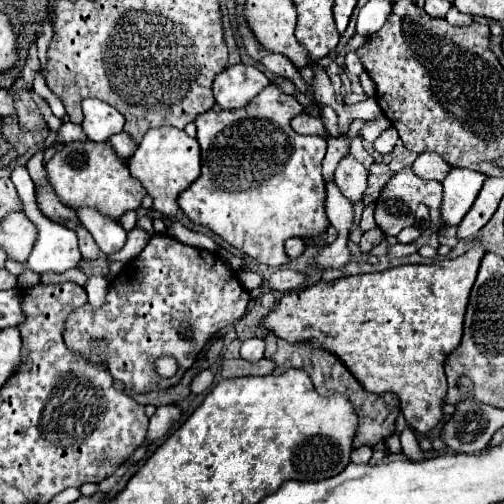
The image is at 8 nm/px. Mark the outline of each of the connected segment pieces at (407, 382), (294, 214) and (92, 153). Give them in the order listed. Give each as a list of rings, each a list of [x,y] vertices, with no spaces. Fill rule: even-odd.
[[[476,244],[468,252],[452,260],[416,266],[396,266],[376,274],[346,276],[334,282],[318,282],[302,290],[298,288],[284,294],[276,308],[268,312],[258,326],[268,332],[274,332],[278,338],[290,344],[310,344],[314,348],[324,348],[332,352],[372,394],[398,394],[402,414],[408,426],[414,432],[426,434],[442,420],[442,398],[446,394],[444,358],[462,340],[462,322],[468,296],[484,254],[484,248]]]
[[[268,84],[244,108],[204,112],[196,120],[202,148],[202,174],[178,196],[178,206],[190,222],[212,230],[230,246],[268,266],[290,262],[284,252],[284,242],[288,238],[320,236],[330,226],[324,212],[326,182],[320,168],[326,154],[326,138],[302,136],[292,130],[290,118],[300,112],[300,104],[296,100],[292,104],[292,100],[294,98],[284,94],[276,84]]]
[[[76,140],[64,144],[62,150],[58,150],[46,164],[46,172],[60,202],[74,210],[80,206],[98,208],[104,216],[112,216],[114,220],[128,210],[138,210],[142,206],[142,198],[146,196],[146,188],[130,174],[128,164],[118,158],[110,142],[98,144],[92,140]]]

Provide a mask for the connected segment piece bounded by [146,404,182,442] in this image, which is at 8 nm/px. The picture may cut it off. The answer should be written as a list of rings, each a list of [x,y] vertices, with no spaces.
[[[174,404],[158,406],[156,414],[150,418],[146,440],[154,442],[154,440],[162,438],[176,424],[176,420],[180,420],[180,416],[182,416],[182,410],[178,406],[174,406]]]

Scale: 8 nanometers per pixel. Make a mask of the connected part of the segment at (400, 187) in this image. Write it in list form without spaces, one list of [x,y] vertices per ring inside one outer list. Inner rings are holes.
[[[404,168],[402,172],[398,172],[396,176],[392,176],[388,180],[388,184],[382,188],[380,198],[376,200],[376,224],[378,228],[388,234],[388,236],[396,236],[402,228],[406,226],[416,226],[416,208],[418,204],[426,204],[430,208],[430,222],[440,228],[442,220],[440,220],[440,202],[442,202],[442,184],[436,180],[422,180],[418,178],[412,168]]]

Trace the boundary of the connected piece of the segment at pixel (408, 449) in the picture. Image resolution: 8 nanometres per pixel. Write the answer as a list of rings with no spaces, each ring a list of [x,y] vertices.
[[[406,428],[402,434],[400,434],[400,442],[402,442],[402,452],[410,458],[410,460],[424,460],[426,454],[420,450],[420,446],[416,444],[416,438],[412,434],[410,428]]]

